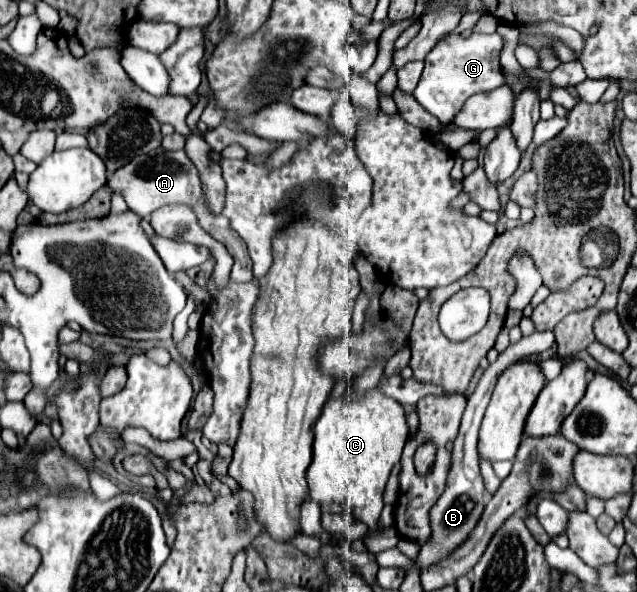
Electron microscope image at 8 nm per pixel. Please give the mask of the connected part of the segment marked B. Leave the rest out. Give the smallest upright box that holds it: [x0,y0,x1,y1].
[414,332,552,572]

